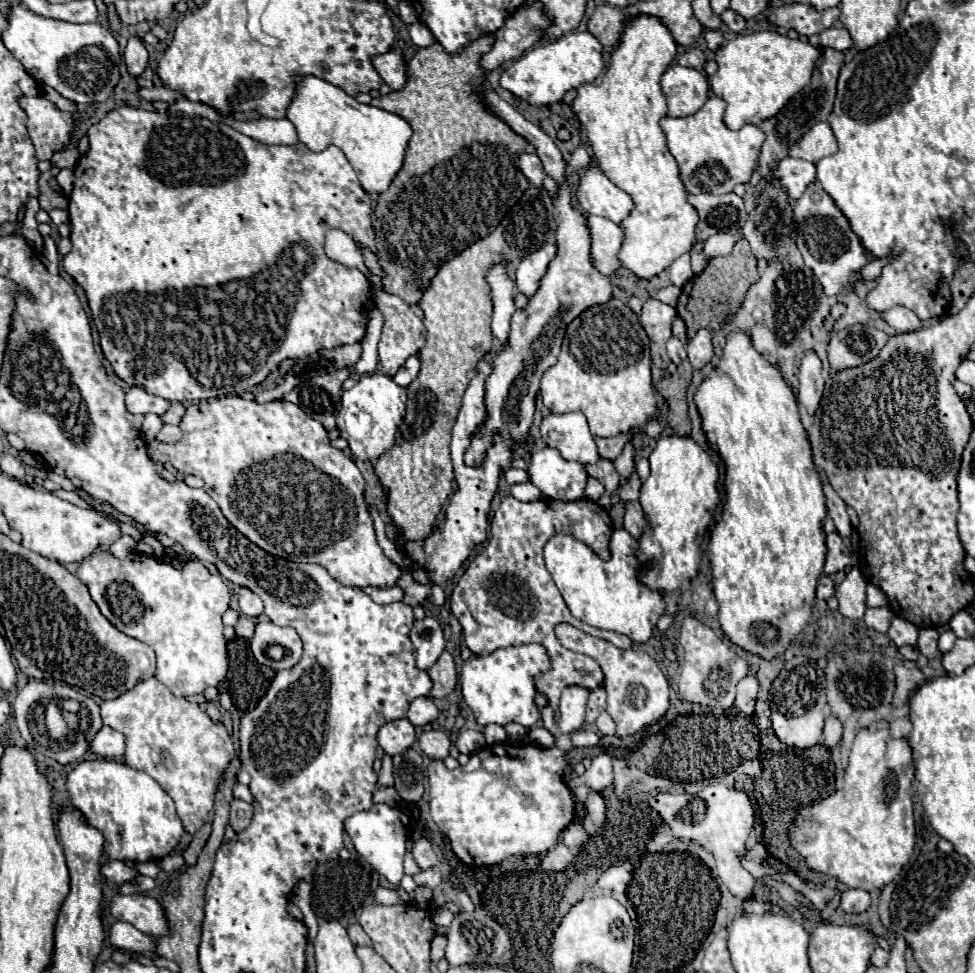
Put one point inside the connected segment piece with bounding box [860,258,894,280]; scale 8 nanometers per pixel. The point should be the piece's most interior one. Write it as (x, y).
(877, 264)

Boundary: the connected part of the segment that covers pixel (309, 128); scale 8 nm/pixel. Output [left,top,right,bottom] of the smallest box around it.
[286,76,412,194]

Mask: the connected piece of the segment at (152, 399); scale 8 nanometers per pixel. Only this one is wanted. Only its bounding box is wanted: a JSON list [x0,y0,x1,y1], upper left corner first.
[126,388,170,416]

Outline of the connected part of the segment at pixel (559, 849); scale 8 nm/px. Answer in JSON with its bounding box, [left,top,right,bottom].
[542,842,574,872]

